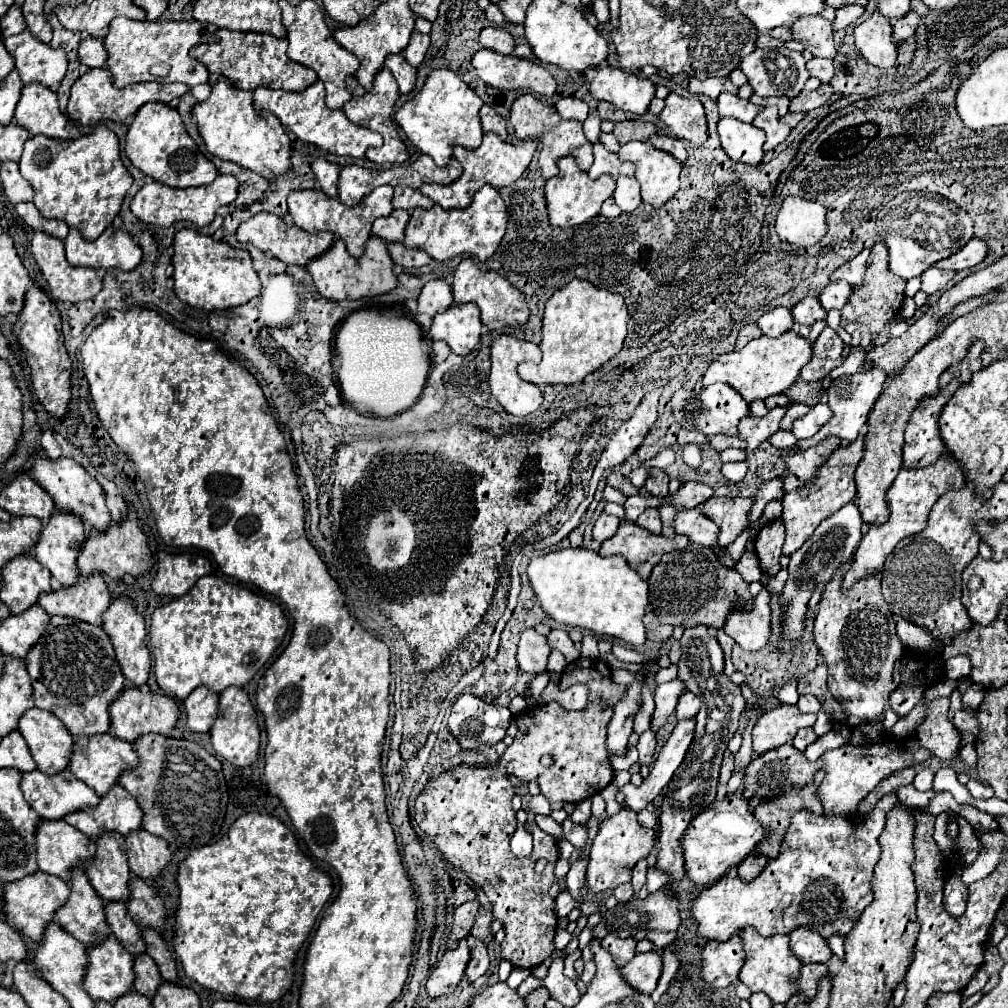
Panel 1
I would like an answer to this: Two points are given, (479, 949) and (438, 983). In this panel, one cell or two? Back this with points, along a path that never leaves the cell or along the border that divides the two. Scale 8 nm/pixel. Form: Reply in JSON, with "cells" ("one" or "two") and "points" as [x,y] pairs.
{"cells":"two","points":[[465,977],[467,965],[470,963],[471,960],[471,941]]}

